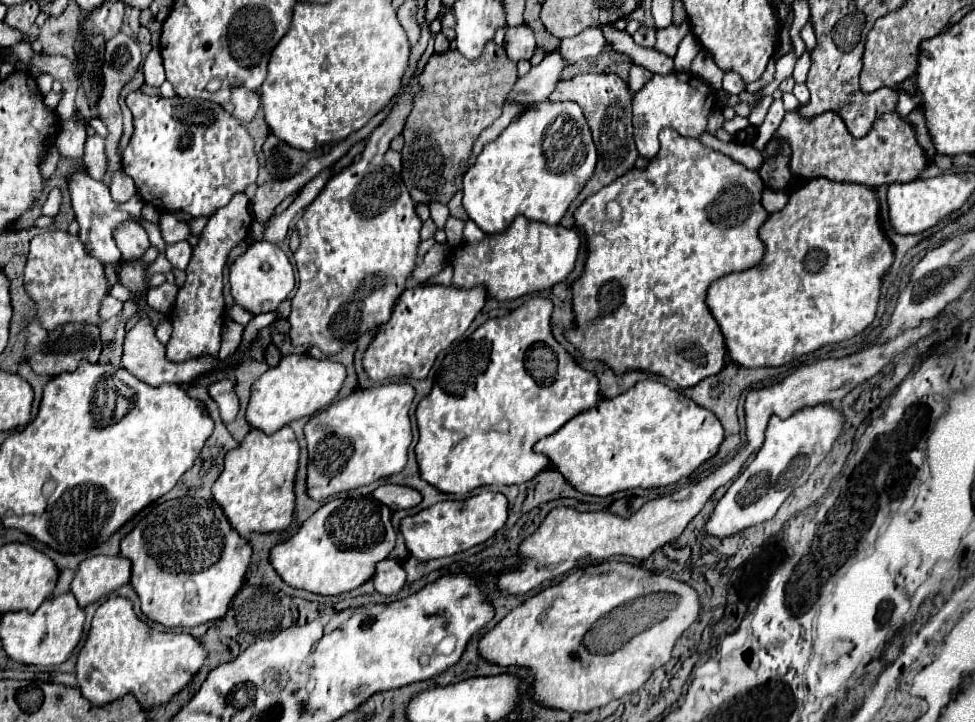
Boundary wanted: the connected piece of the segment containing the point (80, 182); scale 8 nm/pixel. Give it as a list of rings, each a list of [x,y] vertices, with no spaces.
[[[73,171],[71,179],[69,179],[69,191],[71,191],[73,209],[75,209],[75,215],[77,215],[77,221],[79,221],[79,239],[83,239],[85,249],[93,257],[97,257],[99,261],[103,261],[103,263],[114,264],[119,261],[121,253],[117,245],[115,245],[113,233],[115,233],[115,229],[119,225],[123,225],[127,221],[141,223],[143,201],[137,195],[133,195],[127,203],[115,203],[111,199],[109,187],[105,187],[103,183],[91,179],[87,173],[79,173],[79,171]]]

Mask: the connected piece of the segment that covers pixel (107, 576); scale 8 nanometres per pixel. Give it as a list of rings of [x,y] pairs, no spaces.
[[[89,557],[81,561],[79,571],[71,583],[71,593],[75,595],[81,609],[89,603],[99,601],[105,595],[111,595],[119,587],[127,585],[131,579],[131,561],[117,557]]]

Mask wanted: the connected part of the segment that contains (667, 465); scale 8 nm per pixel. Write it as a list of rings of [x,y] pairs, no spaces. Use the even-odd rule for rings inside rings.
[[[641,381],[613,399],[601,399],[599,407],[573,417],[557,433],[541,439],[535,451],[547,455],[581,493],[607,497],[635,487],[673,485],[717,455],[723,439],[723,425],[711,411],[663,383]]]

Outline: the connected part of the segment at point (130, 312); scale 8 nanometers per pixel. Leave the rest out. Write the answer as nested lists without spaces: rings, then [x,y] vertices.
[[[125,303],[121,315],[115,315],[111,317],[107,323],[103,323],[99,329],[101,329],[101,343],[103,343],[103,349],[101,349],[101,357],[99,357],[99,363],[111,363],[115,367],[121,365],[121,355],[123,355],[123,341],[125,341],[125,325],[127,321],[137,315],[137,305],[135,303]]]

